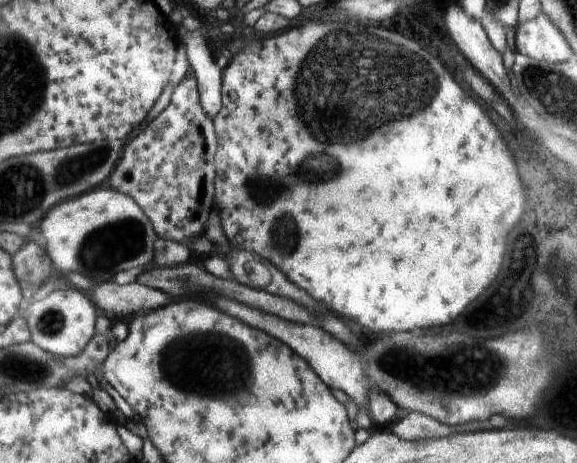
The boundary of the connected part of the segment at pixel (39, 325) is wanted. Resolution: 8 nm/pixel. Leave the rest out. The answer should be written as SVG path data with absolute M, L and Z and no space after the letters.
M71 287L68 290L53 290L44 299L23 306L20 312L24 312L30 306L26 310L26 316L28 316L28 324L32 326L34 342L40 348L58 356L74 358L74 356L80 356L97 335L98 308L96 305L97 303L88 293Z

